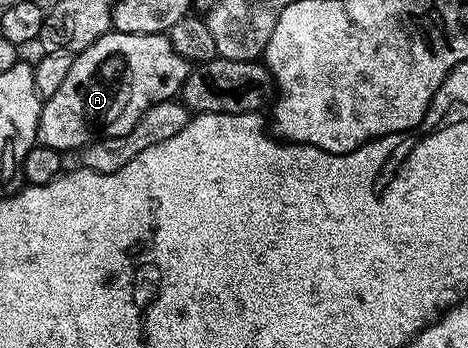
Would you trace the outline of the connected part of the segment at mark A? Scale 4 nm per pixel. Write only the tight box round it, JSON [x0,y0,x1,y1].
[38,30,191,154]

